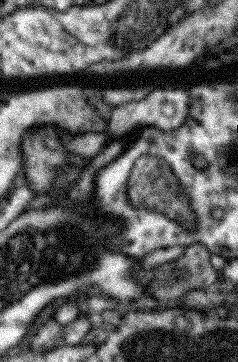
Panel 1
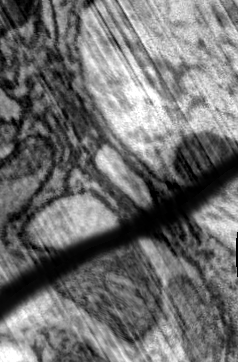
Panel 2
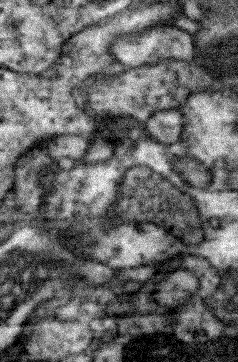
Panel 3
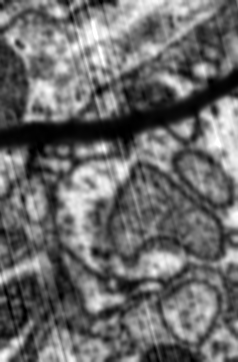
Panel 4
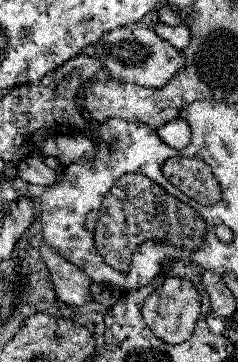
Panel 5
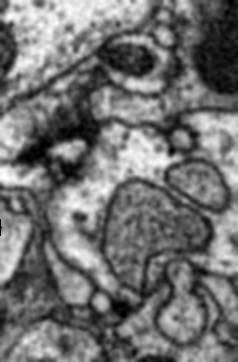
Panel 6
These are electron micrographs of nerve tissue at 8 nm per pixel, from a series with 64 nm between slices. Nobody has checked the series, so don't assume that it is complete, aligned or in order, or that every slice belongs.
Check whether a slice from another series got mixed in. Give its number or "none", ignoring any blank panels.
2

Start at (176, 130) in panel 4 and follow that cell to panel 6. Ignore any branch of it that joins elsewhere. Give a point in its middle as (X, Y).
(181, 138)

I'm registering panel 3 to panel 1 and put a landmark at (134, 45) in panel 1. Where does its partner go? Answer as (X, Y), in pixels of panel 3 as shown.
(118, 0)

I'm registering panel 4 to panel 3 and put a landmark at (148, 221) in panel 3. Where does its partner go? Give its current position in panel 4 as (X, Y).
(166, 236)

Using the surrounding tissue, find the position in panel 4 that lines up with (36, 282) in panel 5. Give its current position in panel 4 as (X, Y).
(51, 285)

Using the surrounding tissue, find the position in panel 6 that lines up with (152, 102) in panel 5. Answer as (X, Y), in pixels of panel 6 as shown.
(160, 109)

